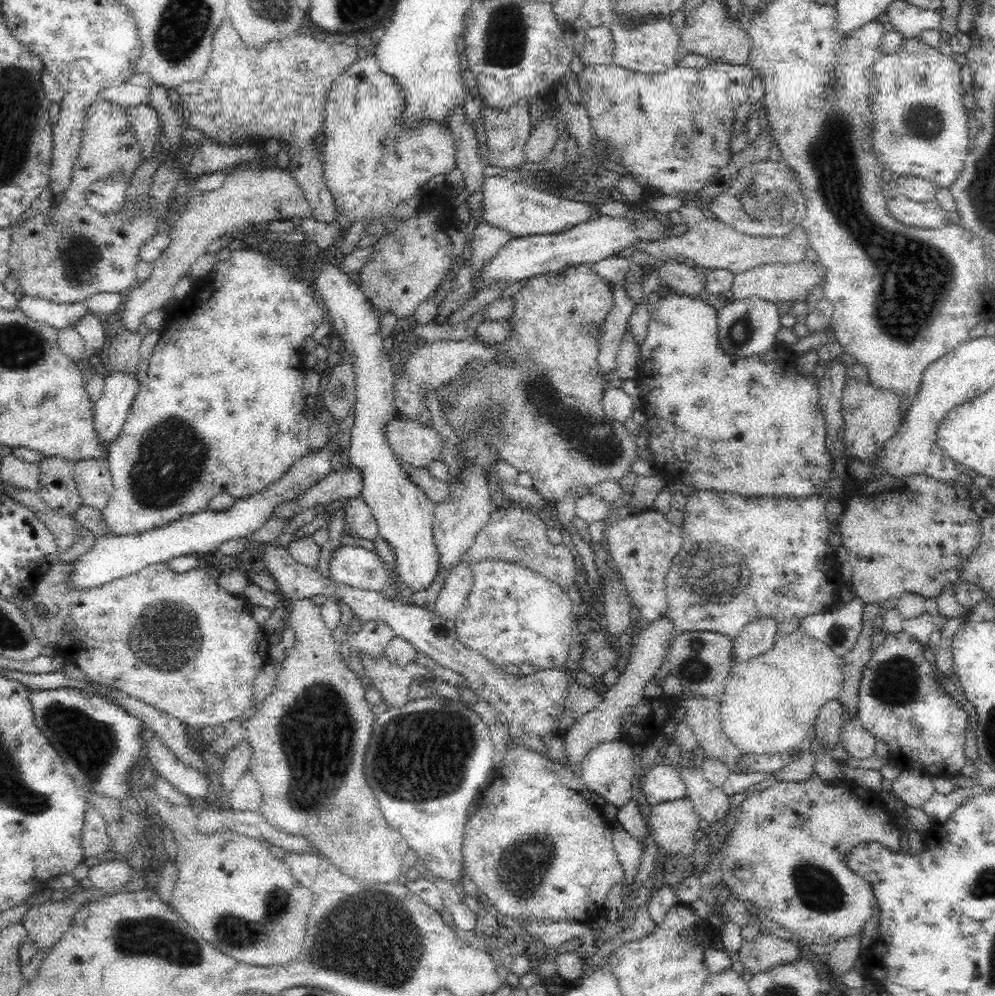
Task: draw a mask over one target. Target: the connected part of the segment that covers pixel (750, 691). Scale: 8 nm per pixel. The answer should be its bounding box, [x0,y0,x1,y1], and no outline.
[718,630,843,755]

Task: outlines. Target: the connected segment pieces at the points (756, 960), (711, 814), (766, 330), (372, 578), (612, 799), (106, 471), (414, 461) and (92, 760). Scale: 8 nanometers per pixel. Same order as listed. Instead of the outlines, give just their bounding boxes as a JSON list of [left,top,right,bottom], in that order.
[[737,933,802,975],[679,767,729,821],[717,296,782,358],[329,545,388,592],[579,740,635,808],[74,459,113,510],[386,418,446,470],[27,686,146,800]]

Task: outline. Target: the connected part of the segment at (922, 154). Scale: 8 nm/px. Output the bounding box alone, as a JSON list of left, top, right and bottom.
[869,37,970,188]

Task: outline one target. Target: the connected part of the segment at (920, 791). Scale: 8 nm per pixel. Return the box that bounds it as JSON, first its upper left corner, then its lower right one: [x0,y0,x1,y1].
[891,770,935,810]

